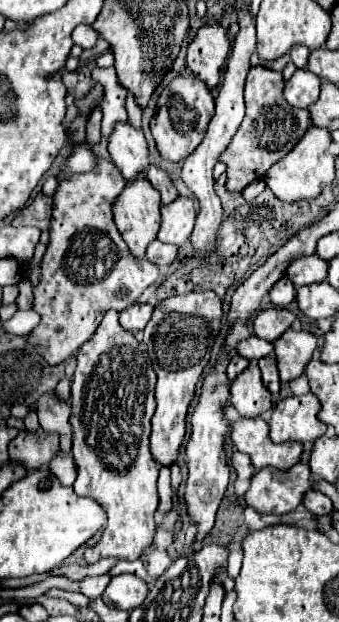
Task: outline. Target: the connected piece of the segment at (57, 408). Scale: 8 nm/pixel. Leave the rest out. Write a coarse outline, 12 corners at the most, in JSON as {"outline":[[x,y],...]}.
{"outline":[[43,394],[37,416],[45,432],[59,434],[61,452],[71,452],[71,406]]}

